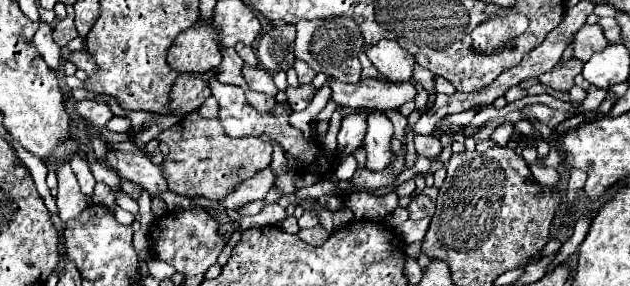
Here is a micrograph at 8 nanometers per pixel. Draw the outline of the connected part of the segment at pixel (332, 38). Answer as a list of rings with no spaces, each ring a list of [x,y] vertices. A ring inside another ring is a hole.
[[[329,18],[329,20],[303,20],[297,26],[295,36],[295,58],[307,62],[315,72],[325,72],[343,82],[359,82],[361,80],[361,64],[357,54],[363,48],[363,40],[355,22],[347,18]]]

